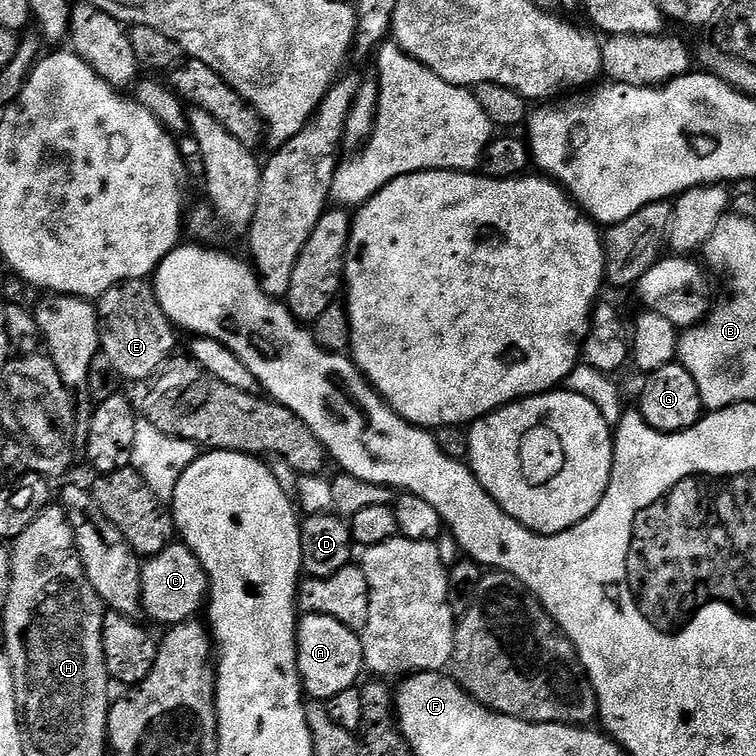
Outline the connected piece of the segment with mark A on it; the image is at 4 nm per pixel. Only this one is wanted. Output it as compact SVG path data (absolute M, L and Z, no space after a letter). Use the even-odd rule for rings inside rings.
M304 614L296 626L296 657L301 685L309 697L316 702L327 702L334 694L353 687L360 672L365 671L364 651L359 635L353 629L342 626L329 616Z

